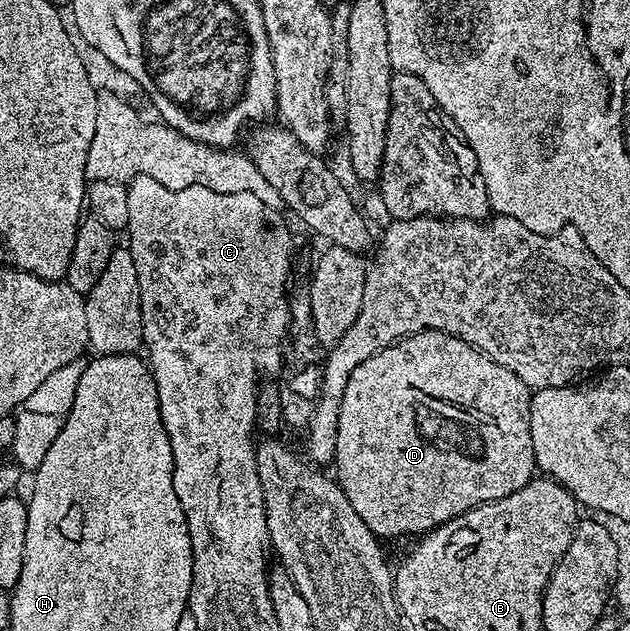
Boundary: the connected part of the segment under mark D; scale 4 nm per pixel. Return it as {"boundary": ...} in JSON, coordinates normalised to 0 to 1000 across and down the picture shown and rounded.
{"boundary":[[[673,523],[654,529],[649,536],[638,536],[635,542],[608,552],[600,561],[590,561],[576,577],[557,590],[551,602],[551,615],[544,615],[544,634],[538,647],[535,667],[535,724],[532,740],[532,762],[541,778],[551,786],[557,805],[570,811],[570,824],[589,837],[600,854],[637,853],[641,846],[673,848],[694,834],[740,815],[743,808],[765,802],[768,796],[792,792],[798,786],[811,786],[824,773],[837,769],[849,756],[849,734],[846,712],[843,710],[843,659],[840,658],[840,634],[843,620],[817,590],[798,583],[786,571],[779,571],[765,555],[754,553],[744,542],[705,529],[695,523]]]}

